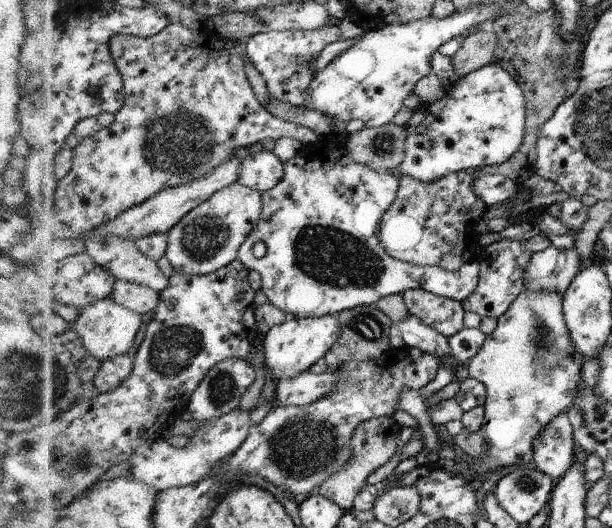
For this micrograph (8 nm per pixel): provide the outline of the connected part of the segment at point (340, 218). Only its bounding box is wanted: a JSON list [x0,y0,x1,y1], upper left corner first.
[240,128,480,319]

